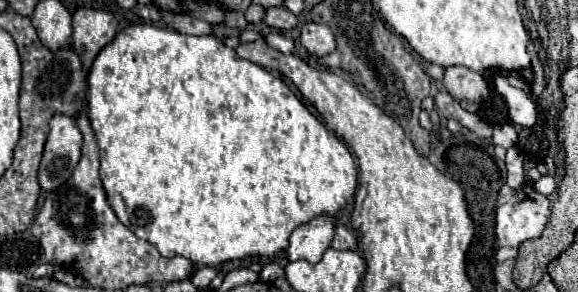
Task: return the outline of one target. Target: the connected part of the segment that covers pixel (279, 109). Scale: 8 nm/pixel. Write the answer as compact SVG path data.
M130 25L122 29L110 45L106 45L88 75L88 117L92 129L96 131L98 149L100 149L100 179L108 197L110 207L118 219L140 239L152 243L162 257L186 257L192 263L216 267L224 261L244 259L250 255L274 257L276 253L288 249L290 233L320 215L338 213L348 197L356 189L356 165L336 133L326 129L290 91L289 86L280 79L236 55L234 49L222 43L222 37L216 35L182 35L170 27L158 25Z

